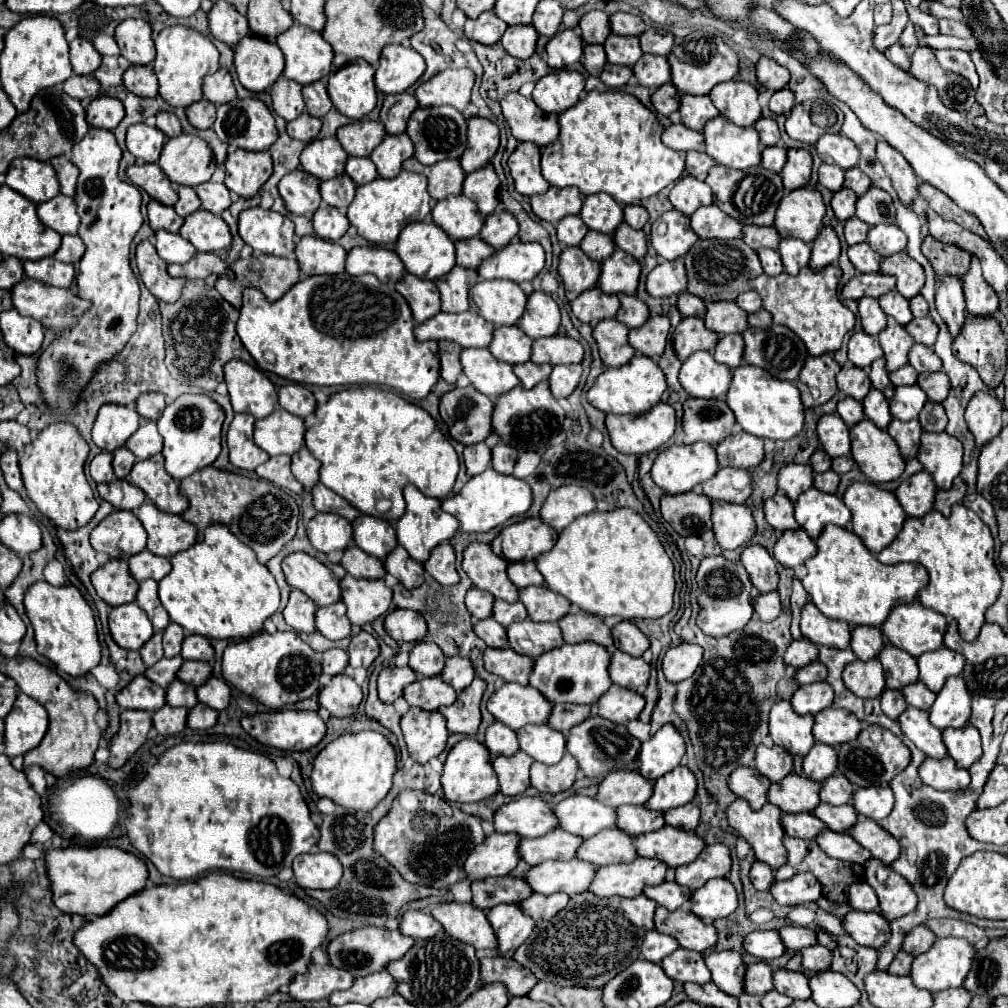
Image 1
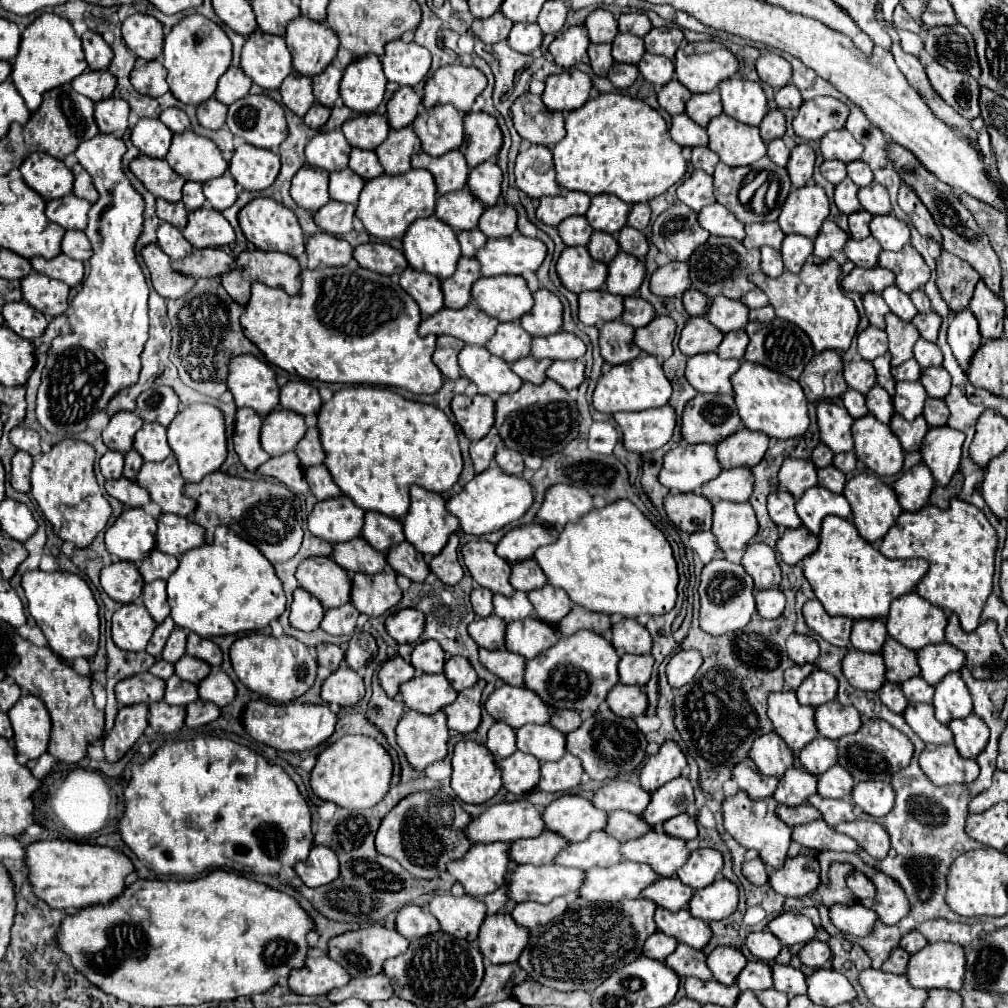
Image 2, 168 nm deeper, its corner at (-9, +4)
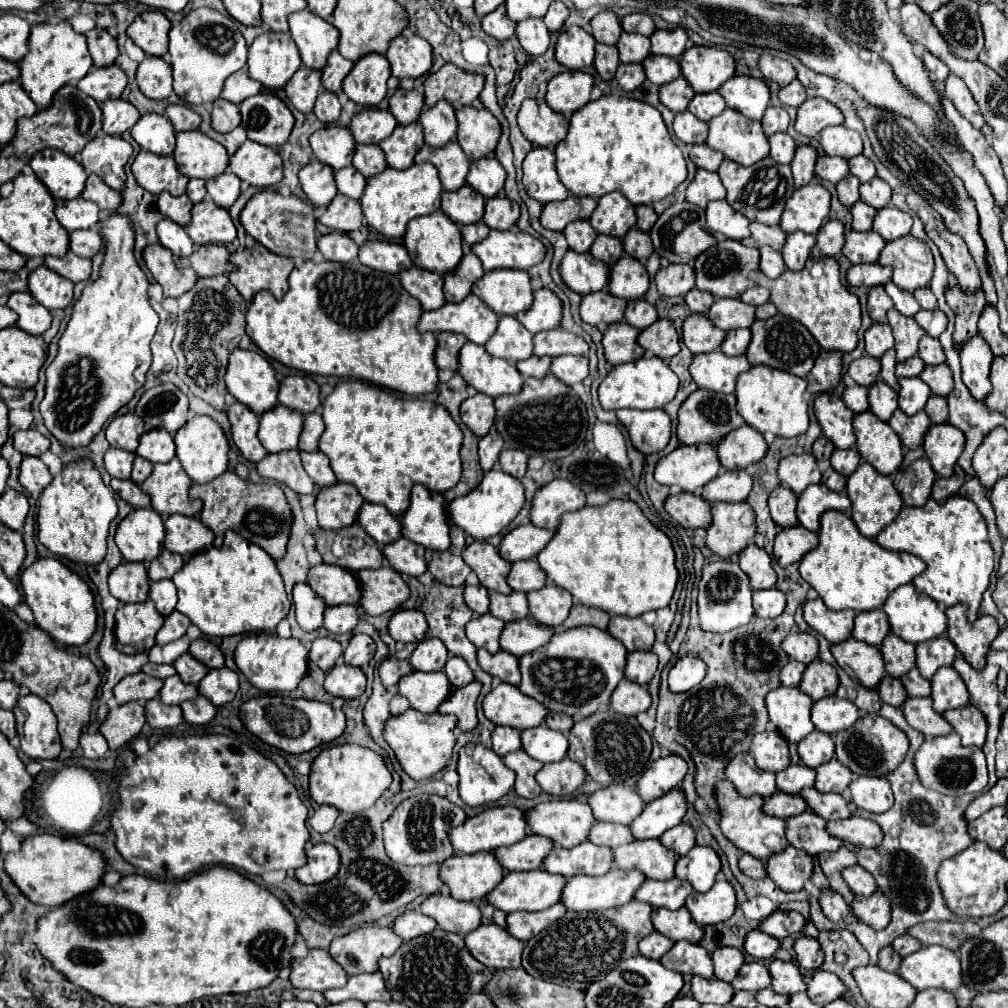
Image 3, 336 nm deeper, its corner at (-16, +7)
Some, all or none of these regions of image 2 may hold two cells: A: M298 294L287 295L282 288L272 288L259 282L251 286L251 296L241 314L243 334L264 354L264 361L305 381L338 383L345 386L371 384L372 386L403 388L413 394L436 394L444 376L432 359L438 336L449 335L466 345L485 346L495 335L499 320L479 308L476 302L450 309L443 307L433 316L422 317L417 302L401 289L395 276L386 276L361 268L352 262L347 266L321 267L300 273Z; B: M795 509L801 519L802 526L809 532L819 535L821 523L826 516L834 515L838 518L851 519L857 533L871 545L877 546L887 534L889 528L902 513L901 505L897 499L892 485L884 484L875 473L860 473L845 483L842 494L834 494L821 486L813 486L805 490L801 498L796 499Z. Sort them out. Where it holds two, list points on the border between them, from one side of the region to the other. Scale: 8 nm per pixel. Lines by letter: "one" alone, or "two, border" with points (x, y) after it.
A: two, border (422, 317), (417, 326), (417, 332), (422, 336), (432, 333), (436, 337)
B: two, border (843, 493), (842, 495), (850, 506), (851, 518)

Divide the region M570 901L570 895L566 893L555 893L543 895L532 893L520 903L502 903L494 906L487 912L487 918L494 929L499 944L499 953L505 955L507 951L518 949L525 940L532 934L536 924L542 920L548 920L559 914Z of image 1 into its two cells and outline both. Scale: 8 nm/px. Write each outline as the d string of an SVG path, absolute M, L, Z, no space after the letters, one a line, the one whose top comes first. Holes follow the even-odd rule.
M532 893L529 898L520 902L521 910L524 910L533 921L540 922L548 920L559 914L570 901L570 895L566 893L555 893L543 895Z
M502 903L487 912L499 944L499 953L518 949L532 934L537 922L521 910L520 903Z

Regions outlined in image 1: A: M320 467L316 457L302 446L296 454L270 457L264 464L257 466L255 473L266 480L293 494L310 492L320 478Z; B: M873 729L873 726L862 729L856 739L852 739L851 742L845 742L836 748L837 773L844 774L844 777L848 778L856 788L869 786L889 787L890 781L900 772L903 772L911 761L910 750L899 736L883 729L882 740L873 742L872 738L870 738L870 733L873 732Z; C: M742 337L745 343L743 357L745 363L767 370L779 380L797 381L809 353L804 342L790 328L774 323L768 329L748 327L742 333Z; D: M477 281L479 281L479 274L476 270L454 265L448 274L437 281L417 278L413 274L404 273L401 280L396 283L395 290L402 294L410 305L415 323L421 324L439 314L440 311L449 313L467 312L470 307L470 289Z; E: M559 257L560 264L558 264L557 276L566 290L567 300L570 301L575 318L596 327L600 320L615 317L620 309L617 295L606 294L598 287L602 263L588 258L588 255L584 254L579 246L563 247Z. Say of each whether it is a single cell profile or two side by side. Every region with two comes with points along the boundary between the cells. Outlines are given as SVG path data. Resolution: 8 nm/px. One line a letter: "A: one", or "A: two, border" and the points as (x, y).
A: two, border (291, 457), (290, 471), (305, 491)
B: one
C: one
D: two, border (435, 281), (441, 299), (441, 310)
E: two, border (597, 286), (586, 289), (570, 301)

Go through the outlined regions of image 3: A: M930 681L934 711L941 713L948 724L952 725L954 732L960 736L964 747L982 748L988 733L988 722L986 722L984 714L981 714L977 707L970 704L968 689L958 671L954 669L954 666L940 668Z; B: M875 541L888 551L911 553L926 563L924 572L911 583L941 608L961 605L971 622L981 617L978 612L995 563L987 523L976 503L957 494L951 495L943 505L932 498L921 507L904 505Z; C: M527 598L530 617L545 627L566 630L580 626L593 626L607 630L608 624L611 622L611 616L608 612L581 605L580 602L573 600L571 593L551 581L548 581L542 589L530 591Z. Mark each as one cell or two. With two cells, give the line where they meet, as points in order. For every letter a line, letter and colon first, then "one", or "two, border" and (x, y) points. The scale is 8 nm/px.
A: two, border (969, 704), (958, 708), (949, 708), (941, 713)
B: one
C: two, border (574, 601), (567, 616), (561, 622), (561, 628)

